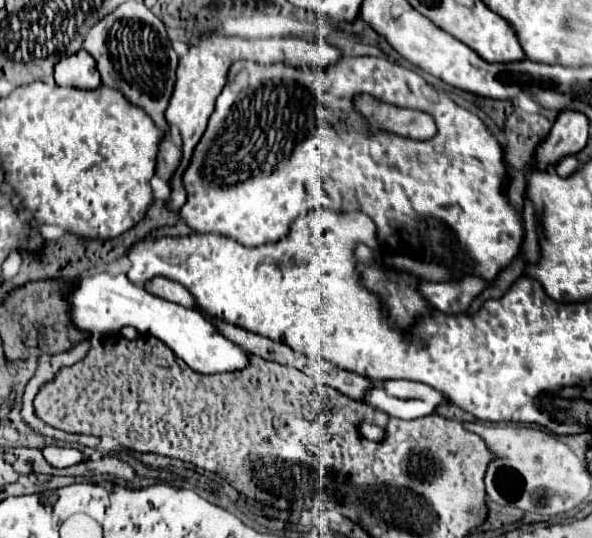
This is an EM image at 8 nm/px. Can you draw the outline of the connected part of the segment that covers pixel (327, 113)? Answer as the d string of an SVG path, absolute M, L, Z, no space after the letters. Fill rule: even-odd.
M345 56L345 58L341 58L341 60L339 60L339 64L337 64L337 66L333 66L333 68L327 68L327 70L325 70L325 72L323 72L323 70L307 70L307 68L301 68L301 70L297 70L297 68L289 68L289 66L285 66L285 64L271 64L271 66L263 66L263 64L255 64L255 62L235 62L235 64L233 64L233 66L231 66L231 70L229 70L229 82L227 82L227 86L225 86L225 88L223 88L223 92L221 92L221 94L219 94L219 98L217 98L217 104L215 104L215 112L213 112L213 114L211 114L211 118L209 118L209 126L207 126L207 132L205 132L205 134L203 134L203 138L201 138L201 142L199 142L199 144L197 144L197 148L195 148L195 152L193 152L193 160L191 160L191 164L189 164L189 168L187 168L187 172L185 172L185 176L183 176L183 182L185 182L185 188L187 188L187 204L185 204L185 206L183 206L183 208L181 208L181 218L183 218L183 222L185 222L185 224L189 224L189 226L191 226L191 228L195 228L195 230L197 230L197 232L217 232L217 234L223 234L223 236L229 236L229 238L233 238L233 240L237 240L237 242L241 242L241 244L243 244L243 246L261 246L261 244L267 244L267 242L277 242L277 240L281 240L281 238L283 238L283 236L285 236L285 234L287 234L287 232L289 232L289 224L291 224L291 222L293 222L293 220L295 220L295 218L297 218L297 216L299 216L299 214L303 214L303 212L305 212L305 210L311 210L311 208L323 208L323 209L327 209L327 210L330 210L330 211L333 211L333 212L336 212L336 213L343 213L343 212L350 212L350 210L351 210L351 211L360 211L360 212L365 212L365 214L367 214L367 216L371 216L371 220L373 220L373 222L375 222L375 226L376 226L376 229L377 229L377 230L376 230L376 237L377 237L377 239L378 239L378 241L379 241L379 242L380 242L380 243L384 243L384 239L386 239L386 238L401 238L401 237L403 237L403 234L404 234L404 233L418 233L418 237L420 237L420 236L421 236L421 234L422 234L422 233L423 233L423 232L425 232L425 230L429 230L429 229L430 229L430 227L429 227L429 226L427 226L427 224L425 224L425 223L424 223L424 222L425 222L425 216L435 216L435 218L441 218L441 220L443 220L443 222L445 222L445 224L447 224L447 226L449 226L449 228L451 228L451 230L453 230L453 232L455 232L455 234L457 234L457 238L459 238L459 242L461 242L461 246L463 246L463 248L467 248L467 250L469 250L469 256L471 256L471 258L473 258L473 260L475 260L475 274L477 274L477 276L481 276L481 278L483 278L483 280L493 280L493 278L495 278L495 276L497 276L497 274L499 274L499 272L501 272L501 270L503 270L503 268L507 268L507 266L509 266L509 262L511 262L511 260L513 260L513 258L515 258L515 256L517 256L517 252L519 252L519 244L521 244L521 238L523 238L523 224L521 224L521 216L519 216L519 212L517 212L517 210L515 210L515 208L513 208L513 206L511 206L511 202L509 202L509 198L507 198L507 194L505 194L505 184L507 184L507 170L505 170L505 164L503 164L503 148L501 148L501 144L499 144L499 142L497 142L497 138L495 138L495 136L493 136L493 134L491 134L491 132L489 132L489 128L487 128L487 126L485 126L485 124L483 124L483 122L481 122L481 120L479 120L479 118L477 118L477 116L475 116L475 114L471 114L471 112L467 112L467 110L465 110L465 108L461 108L461 106L457 106L457 104L455 104L455 102L453 102L453 100L451 100L451 98L449 98L449 96L445 96L445 94L439 94L439 98L437 98L437 102L431 102L431 100L429 100L429 98L425 98L425 96L423 96L423 92L421 92L421 82L419 82L419 80L417 80L417 78L413 78L413 76L411 76L411 74L409 74L409 76L407 76L407 74L405 74L405 68L403 68L403 66L399 66L399 64L393 64L393 62L387 62L387 60L385 60L385 58L375 58L375 56L359 56L359 58L349 58L349 56ZM357 92L365 92L365 94L373 94L373 98L377 98L377 96L383 96L383 94L387 94L387 98L389 98L389 100L395 100L395 106L401 106L401 108L415 108L415 110L421 110L421 112L427 112L427 114L431 114L431 116L433 116L433 120L435 120L435 124L437 124L437 134L435 134L435 136L433 136L433 138L431 138L431 140L423 140L423 142L421 142L421 140L411 140L411 138L401 138L401 136L395 136L395 134L387 134L387 132L377 132L377 134L375 134L375 136L369 136L369 134L367 134L367 130L365 130L365 128L363 128L363 124L365 124L365 122L363 122L363 116L361 116L361 114L357 114L357 112L355 112L355 108L353 108L353 94L357 94ZM305 186L311 186L311 194L309 194L309 192L307 192L307 190L305 190Z

